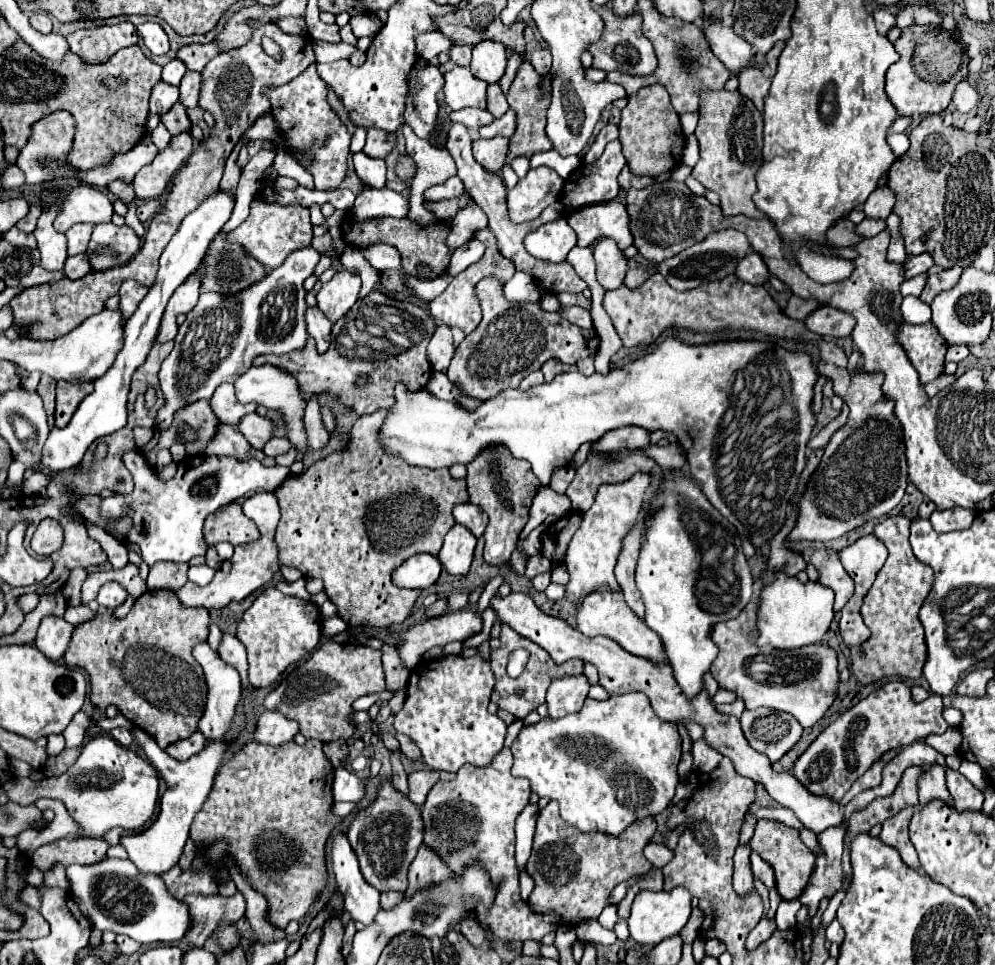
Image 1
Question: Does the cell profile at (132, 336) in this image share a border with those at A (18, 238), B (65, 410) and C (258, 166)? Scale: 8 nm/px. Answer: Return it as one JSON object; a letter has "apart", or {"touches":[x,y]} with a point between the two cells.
{"A":"apart","B":{"touches":[76,408]},"C":{"touches":[230,215]}}

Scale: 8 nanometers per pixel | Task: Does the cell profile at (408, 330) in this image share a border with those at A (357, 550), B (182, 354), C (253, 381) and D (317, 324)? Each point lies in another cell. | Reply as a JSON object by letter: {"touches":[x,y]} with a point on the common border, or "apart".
{"A":{"touches":[374,411]},"B":{"touches":[281,354]},"C":{"touches":[286,372]},"D":{"touches":[330,341]}}

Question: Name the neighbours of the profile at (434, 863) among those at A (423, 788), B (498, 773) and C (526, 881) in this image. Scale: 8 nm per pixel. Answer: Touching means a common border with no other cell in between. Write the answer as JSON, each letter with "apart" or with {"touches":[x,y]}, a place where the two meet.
{"A":"apart","B":{"touches":[441,859]},"C":"apart"}

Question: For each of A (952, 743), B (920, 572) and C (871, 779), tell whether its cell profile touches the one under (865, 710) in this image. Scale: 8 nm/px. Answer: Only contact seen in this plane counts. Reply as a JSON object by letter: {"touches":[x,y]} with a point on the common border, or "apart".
{"A":{"touches":[936,733]},"B":{"touches":[890,679]},"C":{"touches":[856,779]}}

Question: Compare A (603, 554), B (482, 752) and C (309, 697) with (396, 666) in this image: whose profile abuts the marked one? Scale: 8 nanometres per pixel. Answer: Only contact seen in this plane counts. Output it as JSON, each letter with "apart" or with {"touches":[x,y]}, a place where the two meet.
{"A":"apart","B":{"touches":[408,679]},"C":{"touches":[383,670]}}

